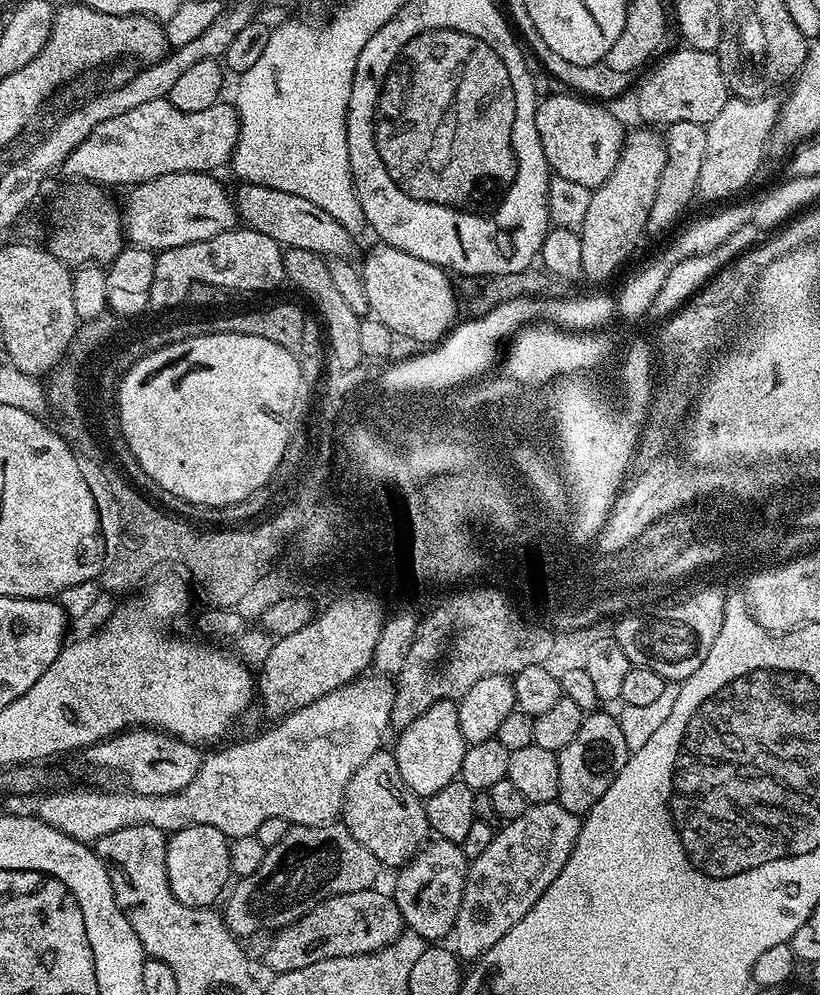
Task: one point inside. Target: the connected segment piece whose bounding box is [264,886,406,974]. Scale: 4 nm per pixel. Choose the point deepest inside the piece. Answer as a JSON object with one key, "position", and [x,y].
{"position":[345,925]}

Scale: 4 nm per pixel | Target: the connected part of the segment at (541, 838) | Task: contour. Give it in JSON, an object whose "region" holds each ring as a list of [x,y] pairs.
{"region":[[[557,801],[550,803],[529,805],[528,809],[523,812],[518,818],[507,821],[500,829],[493,835],[489,846],[486,846],[486,850],[482,852],[475,860],[469,863],[469,870],[467,874],[466,890],[463,891],[462,906],[459,907],[458,918],[455,919],[455,926],[453,928],[452,946],[459,958],[463,961],[468,960],[475,961],[484,955],[486,950],[494,946],[494,943],[506,934],[506,931],[512,930],[514,926],[518,924],[530,912],[530,908],[534,906],[534,903],[538,902],[538,898],[545,893],[545,890],[549,888],[550,884],[554,882],[558,874],[561,873],[563,866],[569,860],[570,854],[573,852],[574,842],[577,841],[577,836],[580,833],[581,819],[575,812],[566,810]]]}

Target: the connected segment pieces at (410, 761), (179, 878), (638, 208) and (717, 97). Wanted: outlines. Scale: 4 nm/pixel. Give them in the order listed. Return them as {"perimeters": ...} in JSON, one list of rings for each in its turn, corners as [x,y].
{"perimeters":[[[[440,700],[430,706],[430,710],[406,725],[399,735],[394,740],[394,755],[402,779],[414,795],[427,798],[459,777],[466,745],[458,726],[458,710],[453,701]]],[[[189,824],[168,836],[166,870],[170,890],[174,898],[178,898],[178,902],[195,908],[207,908],[215,905],[215,900],[219,901],[225,895],[232,876],[229,843],[229,837],[224,836],[222,830],[214,830],[214,826],[201,824]]],[[[652,128],[629,131],[614,173],[592,192],[586,216],[578,229],[581,238],[582,276],[598,284],[612,277],[632,254],[642,234],[647,231],[650,208],[657,194],[658,181],[665,169],[667,143]]],[[[680,46],[677,52],[663,56],[651,65],[652,73],[641,82],[640,93],[636,96],[636,108],[645,120],[643,123],[648,126],[667,126],[674,122],[698,122],[707,126],[714,122],[714,117],[730,98],[717,53]]]]}

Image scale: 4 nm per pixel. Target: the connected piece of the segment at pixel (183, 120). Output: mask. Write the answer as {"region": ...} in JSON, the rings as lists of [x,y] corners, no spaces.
{"region":[[[167,98],[146,102],[135,110],[126,110],[110,122],[94,126],[90,138],[66,158],[63,175],[76,182],[109,186],[135,186],[162,174],[179,172],[215,173],[215,168],[227,165],[236,152],[240,133],[240,117],[233,105],[221,102],[210,110],[187,112],[178,110]]]}

